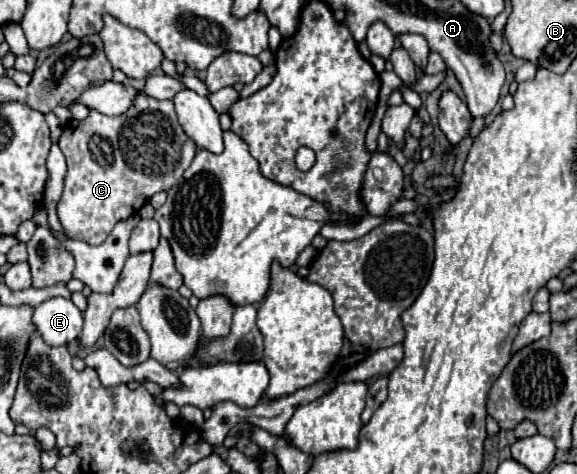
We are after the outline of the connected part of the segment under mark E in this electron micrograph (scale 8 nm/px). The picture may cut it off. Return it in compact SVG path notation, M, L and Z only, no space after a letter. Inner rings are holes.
M49 299L35 307L33 323L45 343L57 347L75 341L83 329L83 313L69 299Z

